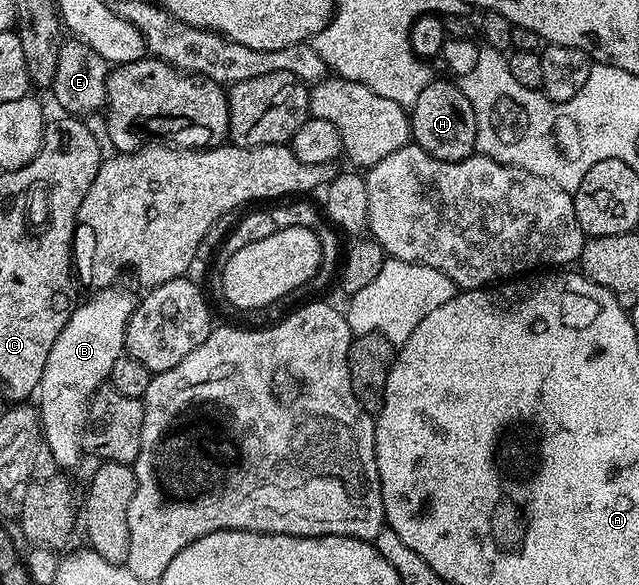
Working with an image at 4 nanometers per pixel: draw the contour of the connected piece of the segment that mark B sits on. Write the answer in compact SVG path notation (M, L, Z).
M128 288L120 292L98 290L85 303L74 305L73 315L67 320L63 332L47 352L47 364L35 406L41 415L43 444L51 450L55 464L62 471L81 462L83 435L87 429L89 402L106 385L115 360L125 354L125 333L138 299Z

